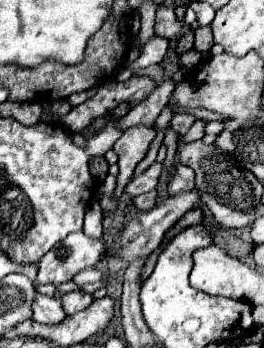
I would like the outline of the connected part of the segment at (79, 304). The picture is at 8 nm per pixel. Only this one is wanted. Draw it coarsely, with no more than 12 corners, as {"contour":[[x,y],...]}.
{"contour":[[76,289],[62,295],[62,305],[68,316],[86,309],[92,295]]}

